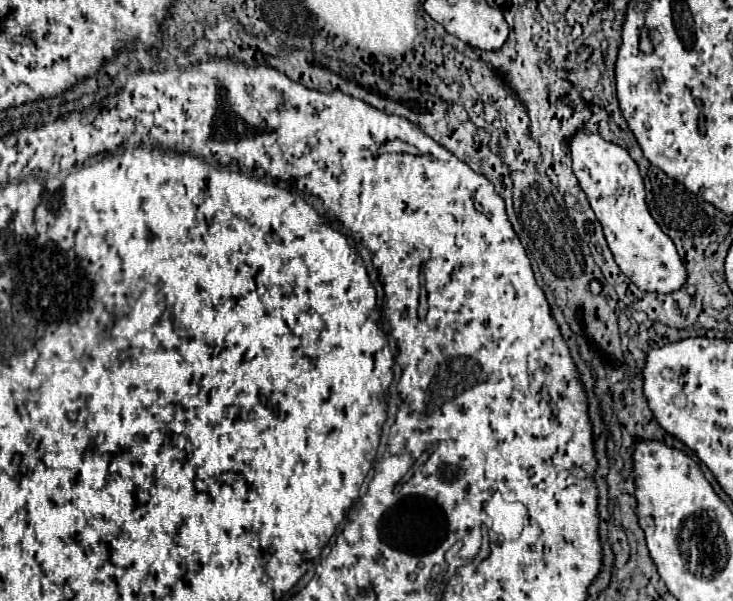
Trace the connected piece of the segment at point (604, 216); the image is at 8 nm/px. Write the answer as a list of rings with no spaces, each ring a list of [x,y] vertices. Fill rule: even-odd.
[[[585,129],[575,131],[569,147],[573,173],[591,201],[591,209],[595,211],[599,223],[603,225],[605,239],[621,271],[643,291],[677,291],[685,283],[685,267],[679,261],[673,241],[661,231],[661,227],[657,227],[645,207],[645,187],[637,163],[623,147]]]

